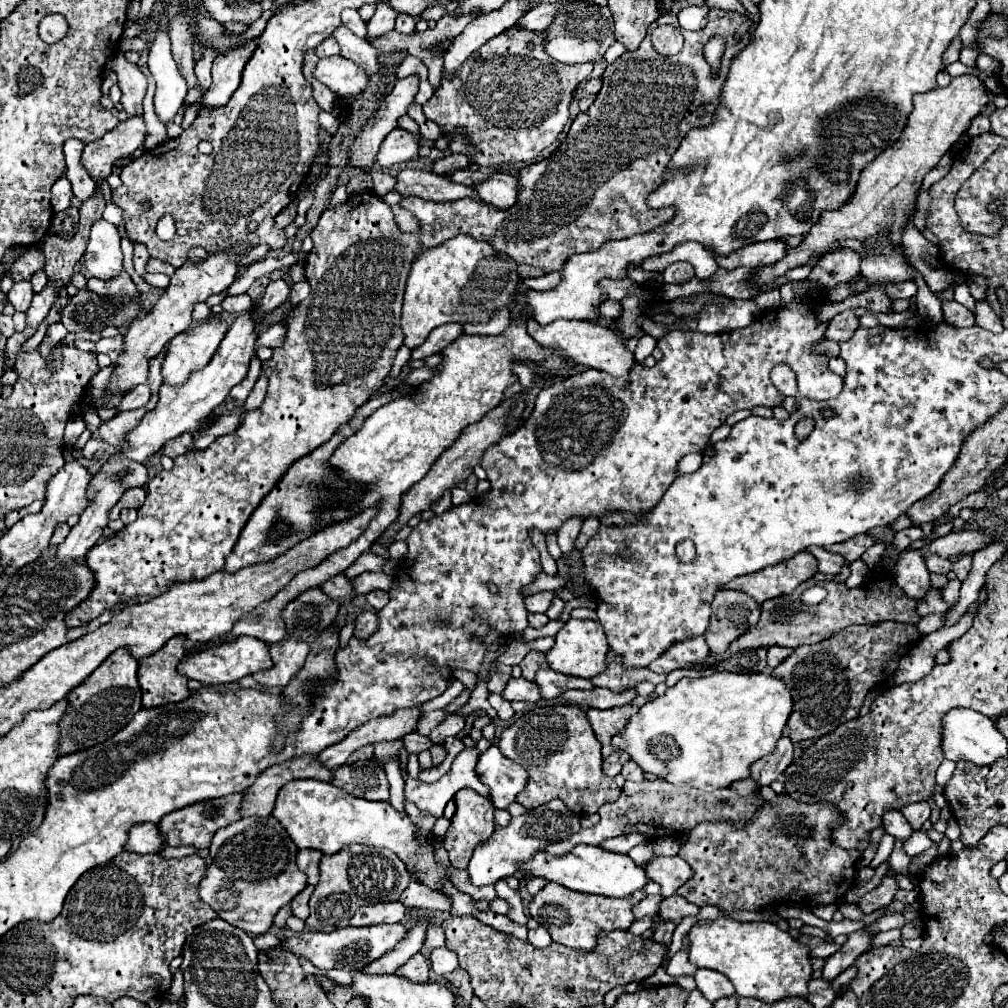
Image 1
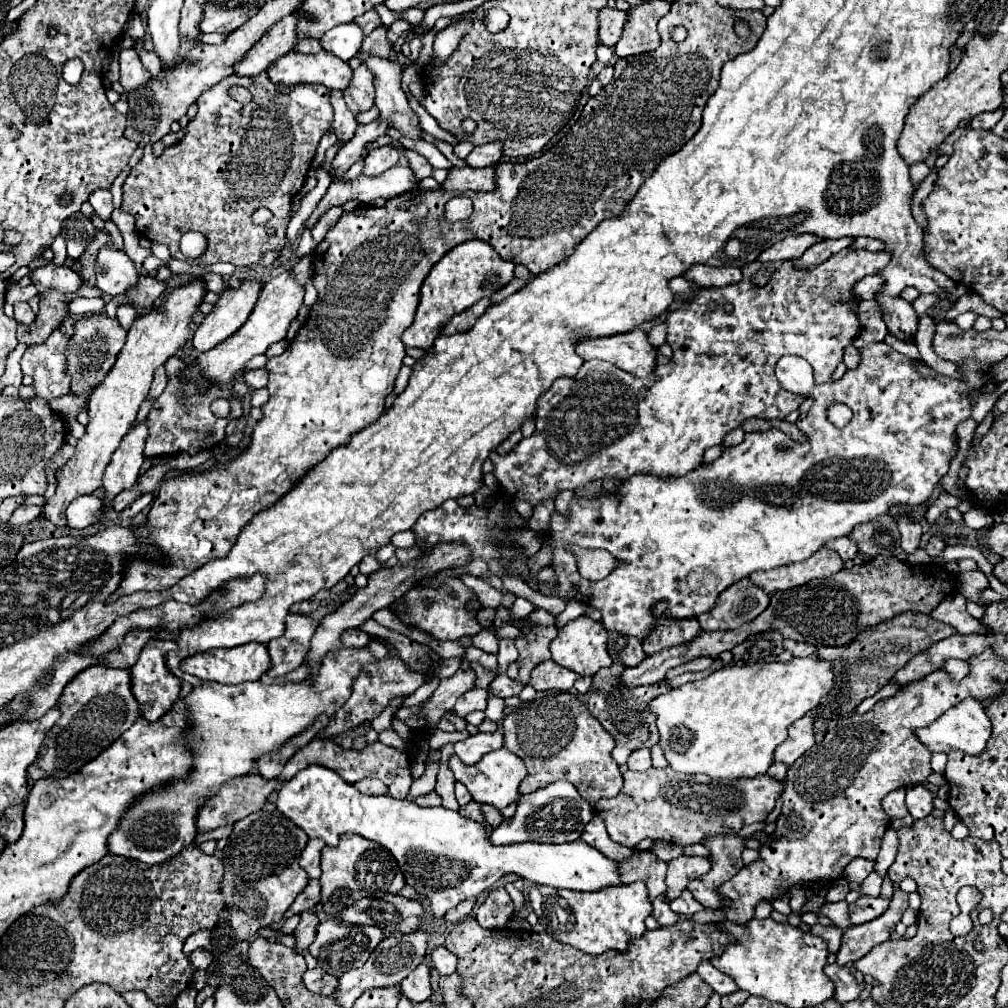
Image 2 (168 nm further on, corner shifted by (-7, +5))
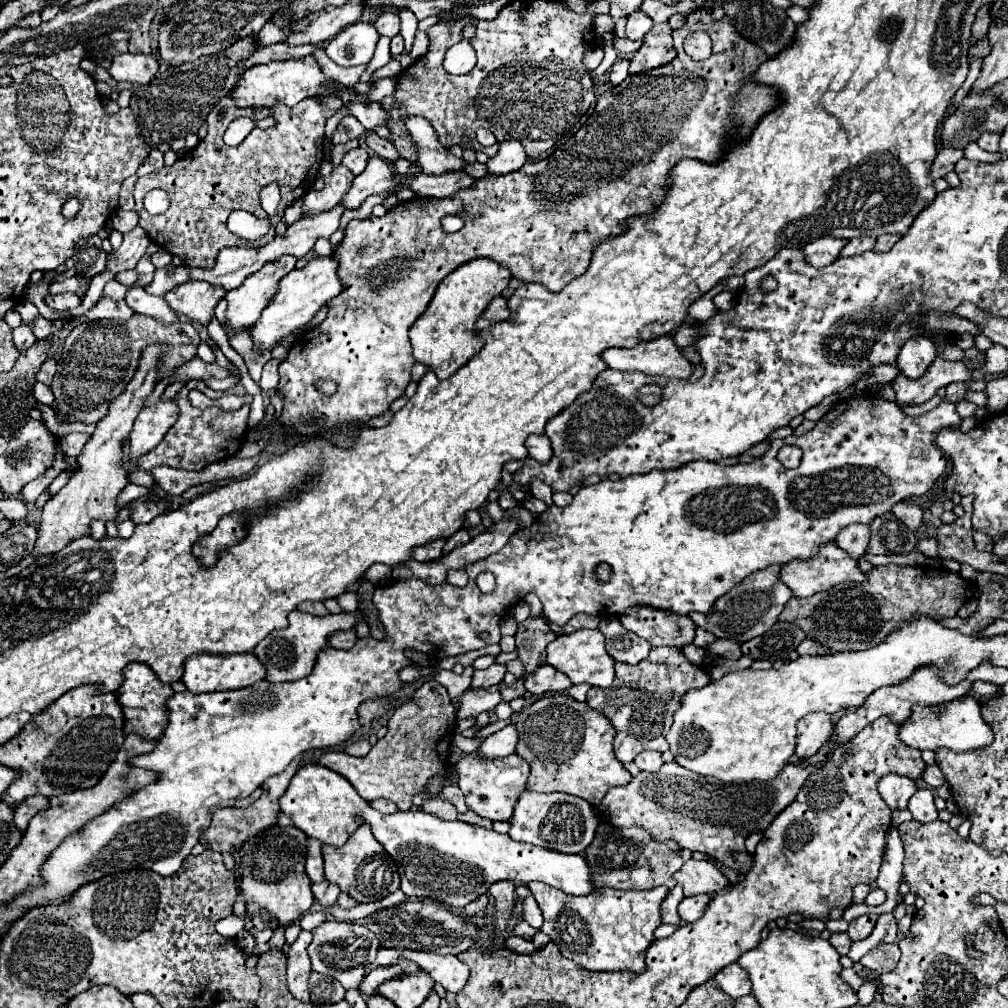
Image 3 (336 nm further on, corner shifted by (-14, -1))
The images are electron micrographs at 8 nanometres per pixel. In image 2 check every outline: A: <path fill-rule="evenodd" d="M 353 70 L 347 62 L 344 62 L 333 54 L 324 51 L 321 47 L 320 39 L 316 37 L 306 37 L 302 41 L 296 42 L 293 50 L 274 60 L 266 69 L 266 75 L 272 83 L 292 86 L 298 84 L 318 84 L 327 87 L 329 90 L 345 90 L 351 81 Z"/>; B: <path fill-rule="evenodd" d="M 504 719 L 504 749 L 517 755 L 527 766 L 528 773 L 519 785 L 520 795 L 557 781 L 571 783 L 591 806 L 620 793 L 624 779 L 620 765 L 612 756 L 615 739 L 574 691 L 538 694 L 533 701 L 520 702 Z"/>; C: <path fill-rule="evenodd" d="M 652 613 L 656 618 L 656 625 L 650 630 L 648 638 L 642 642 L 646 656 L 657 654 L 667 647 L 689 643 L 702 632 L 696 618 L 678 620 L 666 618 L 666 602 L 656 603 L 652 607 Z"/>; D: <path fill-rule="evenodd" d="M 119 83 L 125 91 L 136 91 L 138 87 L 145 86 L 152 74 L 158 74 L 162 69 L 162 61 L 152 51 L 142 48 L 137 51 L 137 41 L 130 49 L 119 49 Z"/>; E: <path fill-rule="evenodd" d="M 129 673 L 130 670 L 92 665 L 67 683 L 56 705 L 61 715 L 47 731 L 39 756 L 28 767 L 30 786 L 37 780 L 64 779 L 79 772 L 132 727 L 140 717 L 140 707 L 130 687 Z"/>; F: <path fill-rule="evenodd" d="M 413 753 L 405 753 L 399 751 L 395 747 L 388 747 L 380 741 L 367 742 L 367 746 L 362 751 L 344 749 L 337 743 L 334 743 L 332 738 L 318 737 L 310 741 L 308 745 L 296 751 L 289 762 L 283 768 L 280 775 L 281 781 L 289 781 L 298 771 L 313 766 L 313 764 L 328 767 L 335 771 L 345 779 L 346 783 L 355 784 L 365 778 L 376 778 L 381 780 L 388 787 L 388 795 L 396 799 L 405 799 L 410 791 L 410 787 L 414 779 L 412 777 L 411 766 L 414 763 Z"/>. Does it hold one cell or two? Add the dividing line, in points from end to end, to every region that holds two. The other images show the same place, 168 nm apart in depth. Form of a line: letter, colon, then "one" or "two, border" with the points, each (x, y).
A: two, border (293, 50), (303, 53), (323, 51)
B: one
C: one
D: two, border (132, 47), (140, 62), (151, 74)
E: one
F: one

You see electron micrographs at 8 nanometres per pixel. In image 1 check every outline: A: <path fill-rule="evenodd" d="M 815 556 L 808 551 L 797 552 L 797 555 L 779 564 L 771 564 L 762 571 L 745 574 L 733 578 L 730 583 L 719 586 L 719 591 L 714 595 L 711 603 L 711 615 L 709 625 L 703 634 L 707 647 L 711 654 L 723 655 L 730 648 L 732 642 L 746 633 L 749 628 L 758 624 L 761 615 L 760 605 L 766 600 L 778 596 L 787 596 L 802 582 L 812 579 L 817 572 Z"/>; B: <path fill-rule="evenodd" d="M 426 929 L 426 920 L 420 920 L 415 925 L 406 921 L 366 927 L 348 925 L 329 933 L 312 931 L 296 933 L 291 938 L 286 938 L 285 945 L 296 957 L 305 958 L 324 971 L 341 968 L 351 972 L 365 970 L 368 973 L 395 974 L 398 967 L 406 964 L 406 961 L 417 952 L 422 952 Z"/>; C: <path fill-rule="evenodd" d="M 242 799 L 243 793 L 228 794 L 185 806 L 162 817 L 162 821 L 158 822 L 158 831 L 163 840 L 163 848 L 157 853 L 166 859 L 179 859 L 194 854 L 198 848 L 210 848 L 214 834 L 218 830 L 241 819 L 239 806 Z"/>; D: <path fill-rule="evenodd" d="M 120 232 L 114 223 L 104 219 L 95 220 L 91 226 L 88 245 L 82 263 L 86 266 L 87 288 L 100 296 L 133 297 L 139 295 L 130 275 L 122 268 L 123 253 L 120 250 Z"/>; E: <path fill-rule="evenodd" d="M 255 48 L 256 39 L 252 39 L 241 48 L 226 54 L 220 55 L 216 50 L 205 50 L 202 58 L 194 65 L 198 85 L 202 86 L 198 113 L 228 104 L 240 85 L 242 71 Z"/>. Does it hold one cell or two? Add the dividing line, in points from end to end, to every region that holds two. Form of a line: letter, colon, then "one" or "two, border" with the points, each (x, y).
A: two, border (719, 590), (722, 588), (739, 590), (751, 597), (759, 605)
B: two, border (410, 924), (406, 934), (393, 947), (380, 957), (372, 960), (364, 969)
C: two, border (163, 845), (190, 845), (197, 848)
D: two, border (122, 268), (111, 278), (93, 277), (88, 279)
E: two, border (219, 54), (212, 61), (210, 69), (211, 83), (203, 92), (203, 96)

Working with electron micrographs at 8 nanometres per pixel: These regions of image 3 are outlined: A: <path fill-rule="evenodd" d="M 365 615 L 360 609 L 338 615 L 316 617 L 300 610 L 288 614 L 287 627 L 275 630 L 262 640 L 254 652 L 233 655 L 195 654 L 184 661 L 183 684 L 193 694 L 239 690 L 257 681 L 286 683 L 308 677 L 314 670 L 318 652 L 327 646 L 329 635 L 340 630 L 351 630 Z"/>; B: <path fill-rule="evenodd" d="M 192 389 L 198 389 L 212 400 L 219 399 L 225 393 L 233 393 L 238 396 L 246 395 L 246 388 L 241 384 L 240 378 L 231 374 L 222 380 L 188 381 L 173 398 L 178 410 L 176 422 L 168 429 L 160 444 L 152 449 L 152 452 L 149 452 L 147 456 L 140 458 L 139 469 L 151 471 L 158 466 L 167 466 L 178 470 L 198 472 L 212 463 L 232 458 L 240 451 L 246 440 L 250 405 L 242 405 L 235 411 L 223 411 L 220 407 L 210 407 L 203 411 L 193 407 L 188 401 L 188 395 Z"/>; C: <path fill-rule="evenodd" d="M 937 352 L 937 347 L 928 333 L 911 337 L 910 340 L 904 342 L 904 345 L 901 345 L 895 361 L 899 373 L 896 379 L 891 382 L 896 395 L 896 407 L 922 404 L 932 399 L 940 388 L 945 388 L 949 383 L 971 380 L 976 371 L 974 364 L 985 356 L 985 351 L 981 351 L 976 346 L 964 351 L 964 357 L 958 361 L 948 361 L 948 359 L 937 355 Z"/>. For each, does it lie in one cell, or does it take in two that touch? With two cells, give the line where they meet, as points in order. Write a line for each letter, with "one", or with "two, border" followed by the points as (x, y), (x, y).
A: two, border (253, 652), (265, 669), (266, 679)
B: two, border (205, 384), (218, 390), (225, 390), (238, 383), (240, 384)
C: two, border (936, 354), (919, 377), (912, 378), (906, 376), (901, 371), (899, 372)

